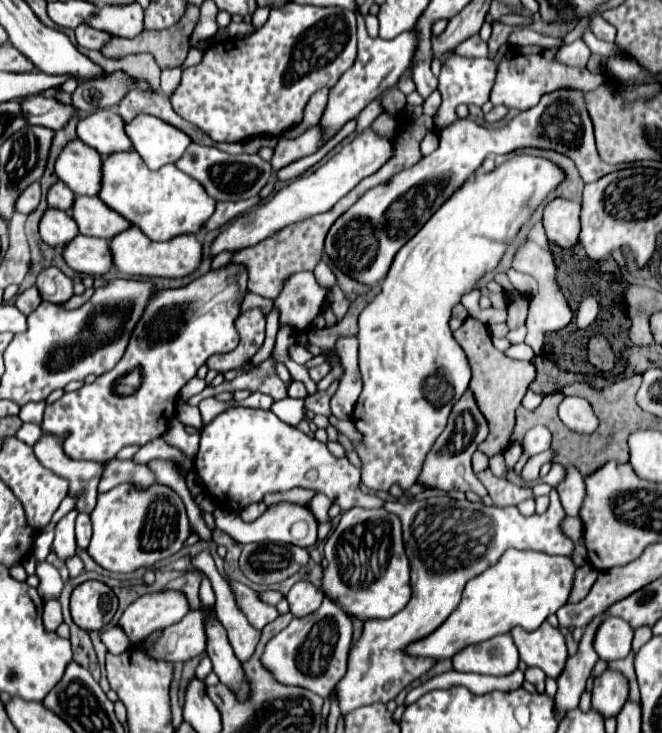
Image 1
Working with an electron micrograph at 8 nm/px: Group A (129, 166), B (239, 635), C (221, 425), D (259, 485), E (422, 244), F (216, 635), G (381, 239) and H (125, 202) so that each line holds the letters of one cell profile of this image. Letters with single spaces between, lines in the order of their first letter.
A H
B
C D
E
F
G

